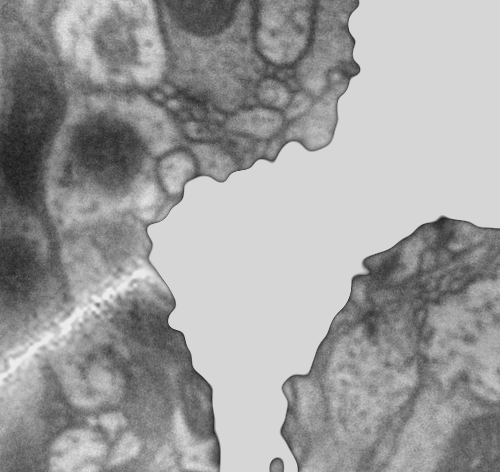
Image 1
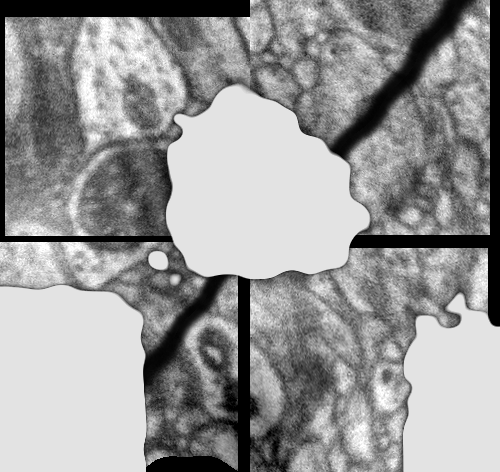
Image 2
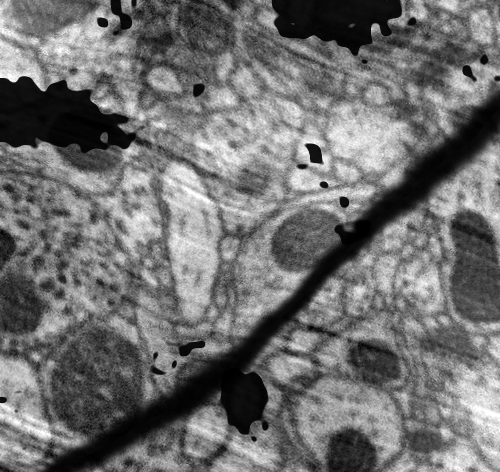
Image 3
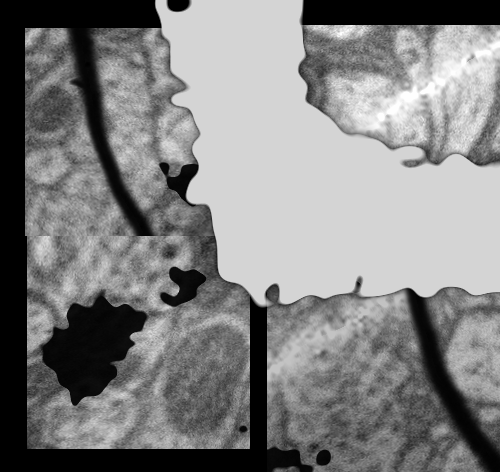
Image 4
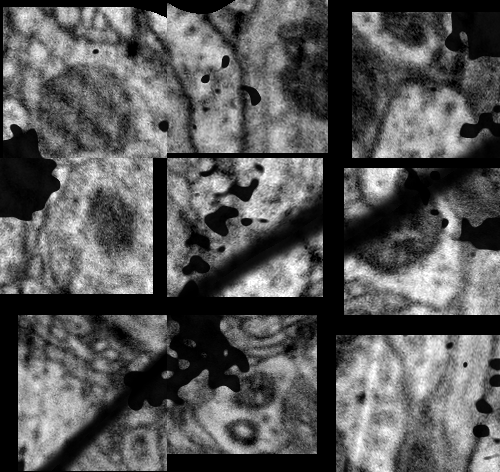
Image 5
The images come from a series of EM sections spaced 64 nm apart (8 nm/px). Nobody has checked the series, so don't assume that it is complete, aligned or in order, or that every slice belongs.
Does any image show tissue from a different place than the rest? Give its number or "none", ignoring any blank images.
3

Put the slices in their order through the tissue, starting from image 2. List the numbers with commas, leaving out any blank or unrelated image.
2, 5, 1, 4

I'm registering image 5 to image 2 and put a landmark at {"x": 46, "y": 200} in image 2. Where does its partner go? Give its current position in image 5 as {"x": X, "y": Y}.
{"x": 467, "y": 202}

